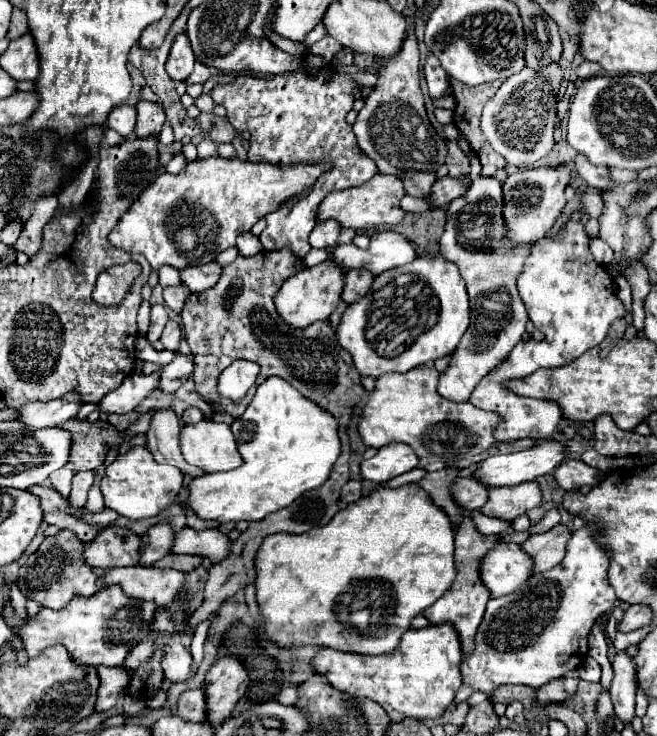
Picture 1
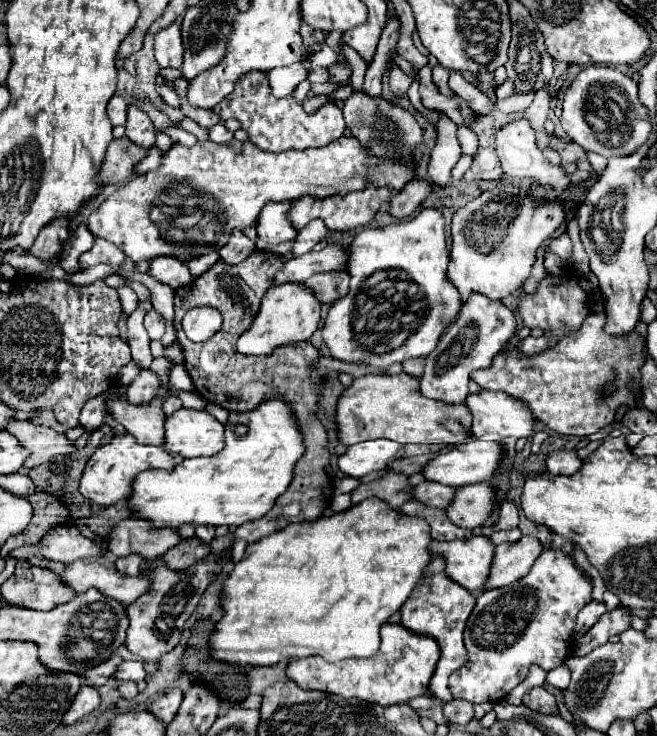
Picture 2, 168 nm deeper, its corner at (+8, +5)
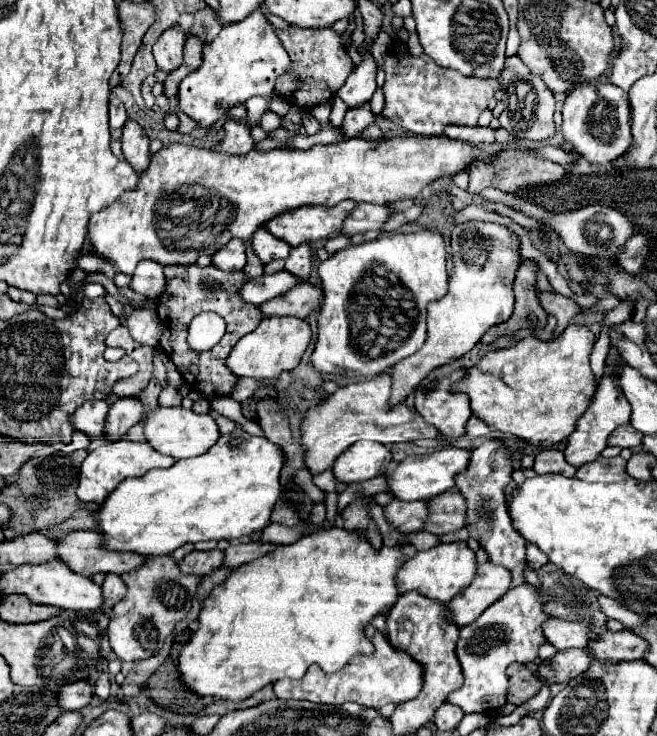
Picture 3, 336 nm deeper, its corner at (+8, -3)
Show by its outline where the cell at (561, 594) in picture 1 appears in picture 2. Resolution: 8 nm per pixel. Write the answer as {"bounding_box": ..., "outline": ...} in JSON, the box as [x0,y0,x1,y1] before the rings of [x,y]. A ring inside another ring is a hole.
{"bounding_box":[451,549,591,703],"outline":[[[545,549],[545,553],[541,553],[541,557],[523,579],[501,589],[485,589],[481,595],[477,595],[477,605],[467,619],[465,647],[469,659],[461,669],[451,673],[451,693],[457,699],[467,699],[471,703],[499,701],[527,677],[531,665],[539,665],[545,671],[559,667],[571,651],[575,619],[577,613],[591,601],[591,591],[591,577],[577,567],[575,559],[569,553],[561,549]]]}

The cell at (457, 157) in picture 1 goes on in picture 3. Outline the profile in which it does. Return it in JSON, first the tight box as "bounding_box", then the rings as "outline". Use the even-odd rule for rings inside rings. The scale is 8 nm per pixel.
{"bounding_box":[381,47,499,135],"outline":[[[391,47],[385,53],[385,85],[383,85],[383,95],[385,95],[385,107],[381,115],[393,123],[399,123],[403,129],[415,133],[415,135],[443,135],[443,129],[447,125],[475,125],[477,117],[489,107],[493,101],[495,91],[499,89],[497,79],[477,79],[477,77],[465,77],[453,69],[441,69],[435,65],[425,55],[411,55],[403,53],[395,47]]]}

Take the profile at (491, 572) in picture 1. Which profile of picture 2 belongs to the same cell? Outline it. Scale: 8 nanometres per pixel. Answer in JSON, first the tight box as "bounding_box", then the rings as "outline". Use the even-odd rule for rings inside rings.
{"bounding_box":[431,535,495,593],"outline":[[[475,535],[465,541],[449,541],[449,543],[431,543],[431,553],[443,555],[447,559],[447,575],[469,589],[471,593],[481,591],[489,577],[489,569],[493,563],[495,545],[485,535]]]}

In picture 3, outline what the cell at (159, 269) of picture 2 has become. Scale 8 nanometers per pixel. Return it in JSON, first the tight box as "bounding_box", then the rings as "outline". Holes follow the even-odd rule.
{"bounding_box":[129,261,165,299],"outline":[[[141,261],[131,275],[129,287],[147,299],[157,299],[165,289],[163,265],[157,265],[155,261]]]}

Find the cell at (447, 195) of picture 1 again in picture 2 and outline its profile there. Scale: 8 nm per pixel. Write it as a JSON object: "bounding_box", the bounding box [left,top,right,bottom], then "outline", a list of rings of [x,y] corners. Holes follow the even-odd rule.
{"bounding_box":[389,179,433,217],"outline":[[[413,179],[405,185],[403,191],[395,193],[391,197],[391,209],[389,213],[393,213],[393,217],[409,217],[417,207],[421,207],[421,203],[433,193],[433,185],[429,181],[423,179]]]}

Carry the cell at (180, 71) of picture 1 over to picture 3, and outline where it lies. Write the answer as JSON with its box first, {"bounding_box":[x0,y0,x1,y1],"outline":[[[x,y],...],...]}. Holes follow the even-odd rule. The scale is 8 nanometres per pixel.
{"bounding_box":[153,25,187,73],"outline":[[[179,25],[169,27],[165,33],[161,33],[157,43],[153,45],[153,57],[161,71],[171,73],[173,69],[177,69],[181,65],[185,39],[187,39],[187,35],[183,33],[183,29]]]}

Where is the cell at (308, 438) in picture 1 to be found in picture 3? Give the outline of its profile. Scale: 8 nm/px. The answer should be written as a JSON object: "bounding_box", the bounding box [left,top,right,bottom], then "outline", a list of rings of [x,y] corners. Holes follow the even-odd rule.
{"bounding_box":[95,435,281,557],"outline":[[[221,435],[219,441],[201,457],[181,459],[169,469],[149,471],[137,479],[125,479],[113,493],[109,493],[105,505],[99,507],[95,517],[103,535],[103,549],[131,551],[143,557],[159,557],[171,555],[185,543],[239,539],[267,527],[273,505],[281,495],[281,449],[263,437],[251,435],[245,435],[239,445],[231,445],[231,441],[231,435]]]}

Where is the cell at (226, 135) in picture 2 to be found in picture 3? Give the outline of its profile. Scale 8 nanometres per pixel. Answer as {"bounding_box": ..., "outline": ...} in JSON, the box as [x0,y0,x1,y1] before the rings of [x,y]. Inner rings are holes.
{"bounding_box":[217,119,257,155],"outline":[[[229,119],[225,127],[225,139],[217,145],[217,151],[243,155],[253,149],[257,149],[257,141],[251,137],[251,125],[247,121]]]}

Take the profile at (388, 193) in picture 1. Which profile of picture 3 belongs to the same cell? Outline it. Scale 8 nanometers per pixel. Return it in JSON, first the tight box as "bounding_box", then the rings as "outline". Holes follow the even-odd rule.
{"bounding_box":[263,201,355,247],"outline":[[[341,201],[341,205],[335,205],[333,209],[327,205],[303,205],[301,209],[293,209],[293,213],[273,217],[273,221],[267,221],[263,227],[291,247],[297,247],[301,243],[335,237],[353,207],[355,201]]]}

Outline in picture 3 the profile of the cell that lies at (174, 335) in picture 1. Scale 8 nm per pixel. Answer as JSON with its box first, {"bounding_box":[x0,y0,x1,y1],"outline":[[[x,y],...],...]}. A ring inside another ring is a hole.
{"bounding_box":[125,309,161,347],"outline":[[[135,309],[133,313],[127,315],[125,327],[129,329],[131,337],[141,345],[155,347],[159,343],[161,319],[153,309]]]}

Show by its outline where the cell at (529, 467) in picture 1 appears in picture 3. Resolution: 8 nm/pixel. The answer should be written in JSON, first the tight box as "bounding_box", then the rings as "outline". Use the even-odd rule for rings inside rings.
{"bounding_box":[387,447,469,501],"outline":[[[443,447],[433,453],[425,455],[409,455],[393,471],[389,471],[387,477],[387,491],[401,501],[417,501],[417,499],[431,499],[439,493],[445,493],[449,489],[455,489],[455,477],[457,473],[467,469],[469,463],[469,449],[457,449],[457,447]]]}

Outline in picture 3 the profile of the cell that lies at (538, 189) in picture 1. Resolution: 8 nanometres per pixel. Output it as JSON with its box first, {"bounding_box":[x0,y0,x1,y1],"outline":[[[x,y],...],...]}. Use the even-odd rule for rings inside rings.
{"bounding_box":[389,221,519,405],"outline":[[[469,221],[461,223],[451,233],[453,249],[453,275],[449,279],[449,291],[443,299],[427,305],[427,339],[421,351],[401,359],[389,369],[393,379],[393,391],[389,405],[399,405],[413,393],[419,383],[437,367],[447,361],[461,359],[467,355],[481,335],[513,313],[513,281],[519,269],[519,239],[503,225]]]}

